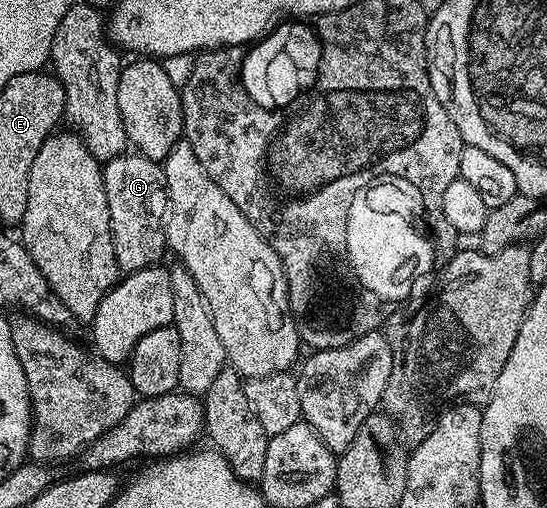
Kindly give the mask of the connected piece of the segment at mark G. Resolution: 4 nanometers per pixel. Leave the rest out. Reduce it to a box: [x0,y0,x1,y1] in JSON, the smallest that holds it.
[102,152,168,272]

